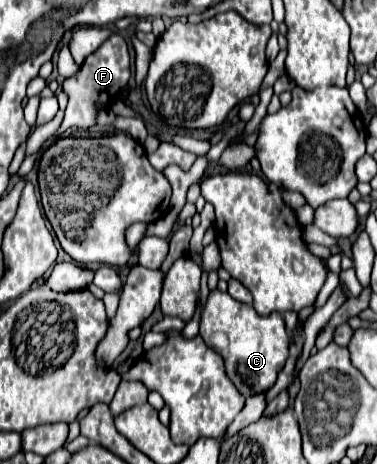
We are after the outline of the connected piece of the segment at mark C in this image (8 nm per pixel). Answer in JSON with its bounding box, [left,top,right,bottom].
[200,291,290,397]

